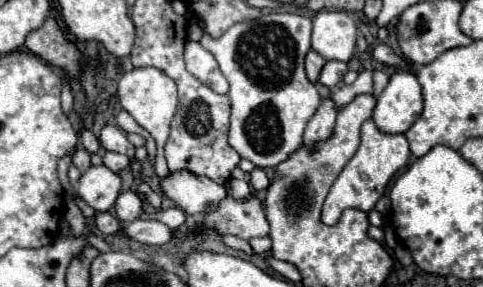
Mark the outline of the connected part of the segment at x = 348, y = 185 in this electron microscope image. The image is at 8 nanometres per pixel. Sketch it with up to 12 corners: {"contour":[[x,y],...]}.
{"contour":[[373,120],[323,202],[321,222],[369,212],[411,156]]}

